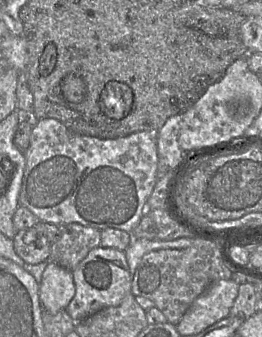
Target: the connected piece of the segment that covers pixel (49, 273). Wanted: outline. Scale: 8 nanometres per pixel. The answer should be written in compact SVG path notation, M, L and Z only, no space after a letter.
M50 262L39 283L39 298L44 311L54 315L65 310L75 295L72 270Z

